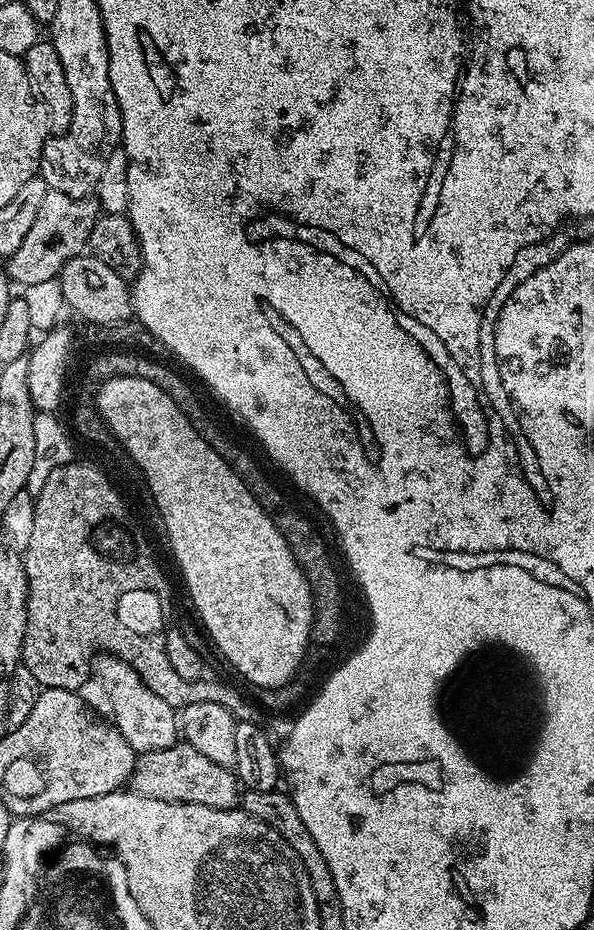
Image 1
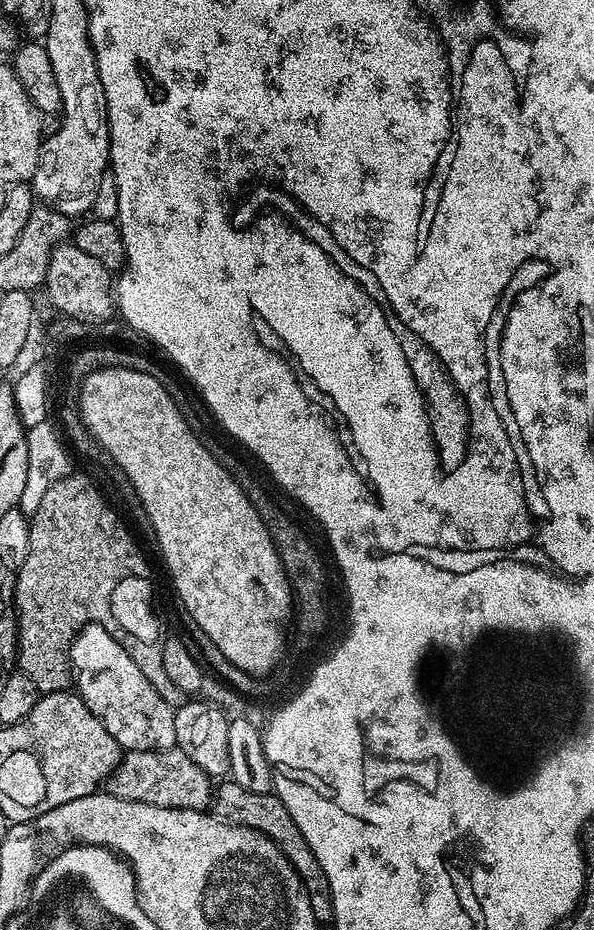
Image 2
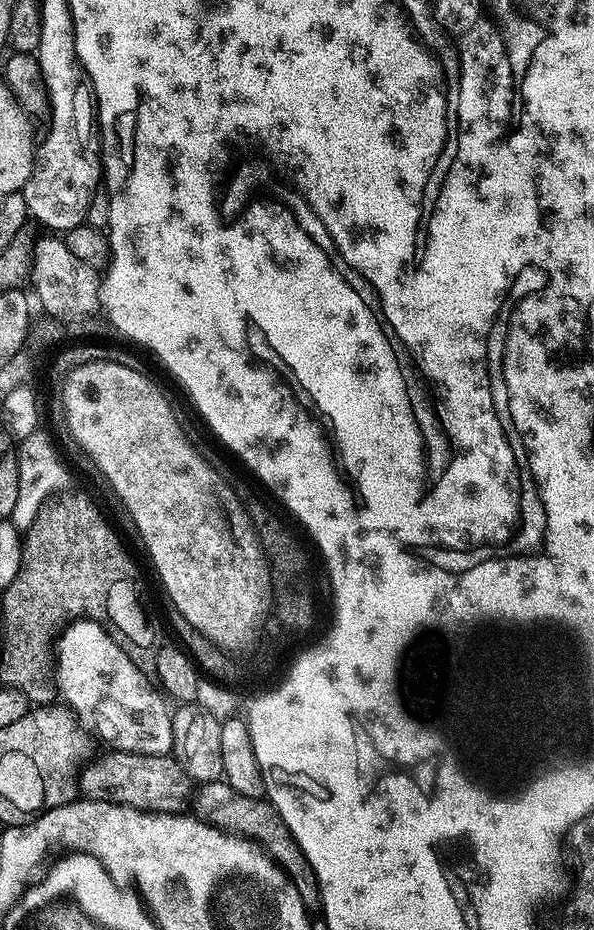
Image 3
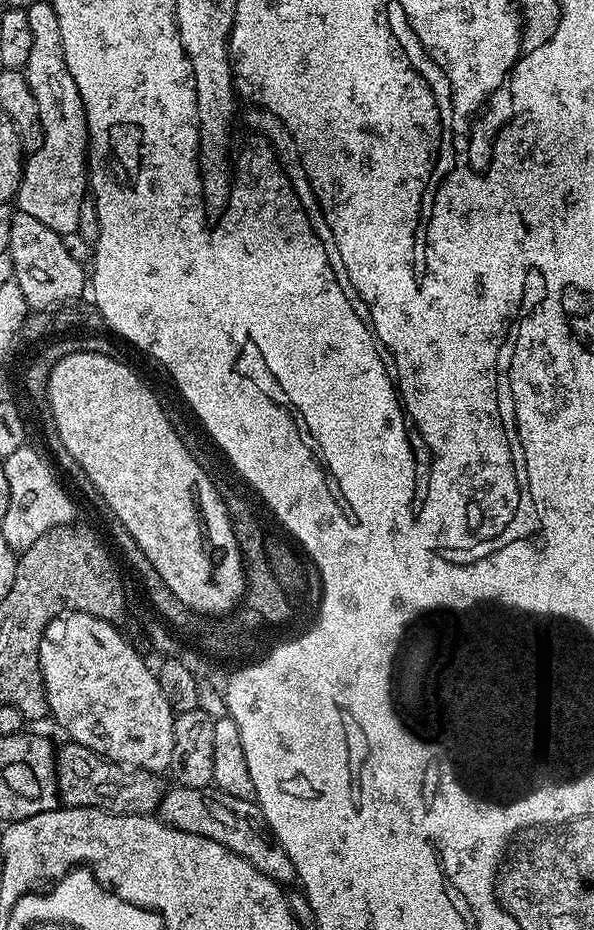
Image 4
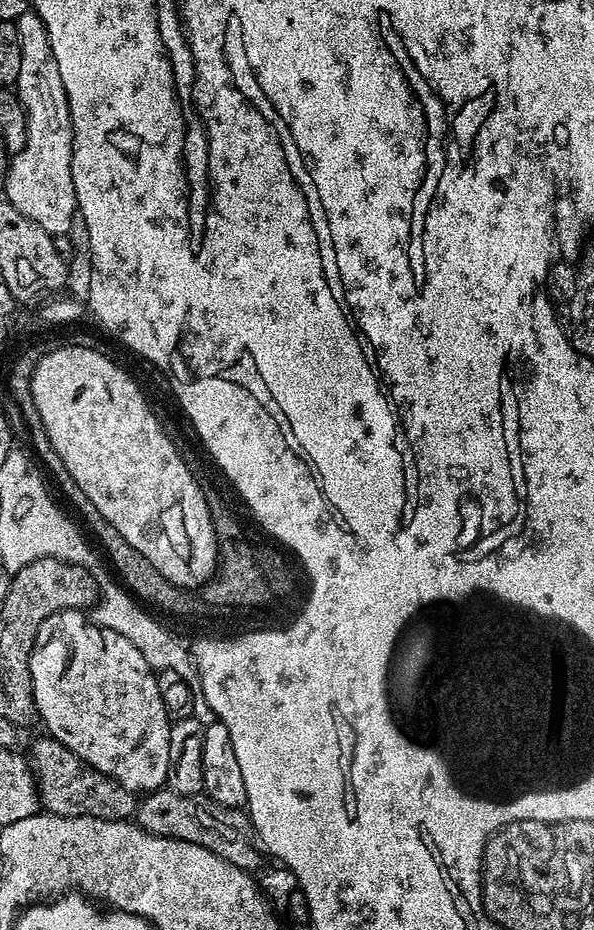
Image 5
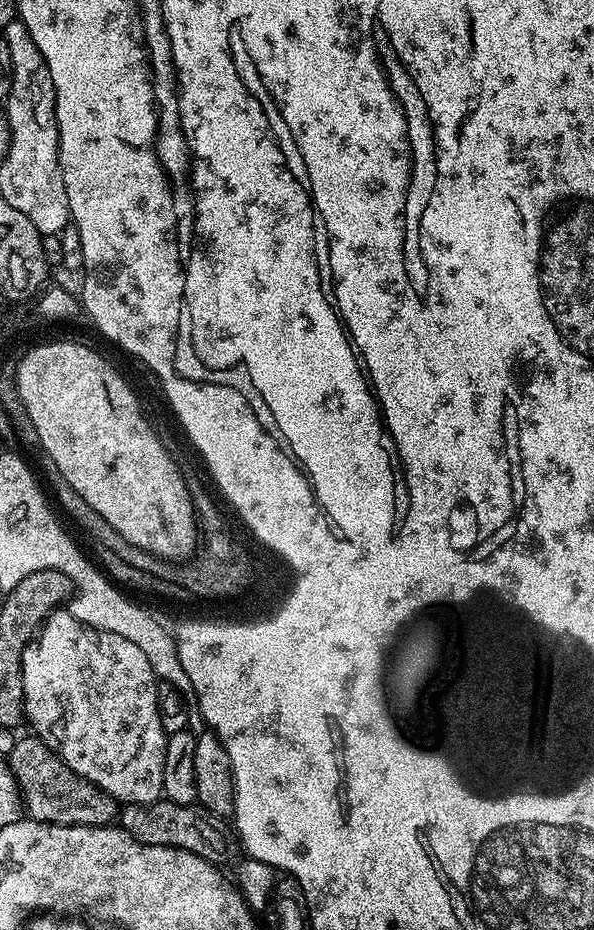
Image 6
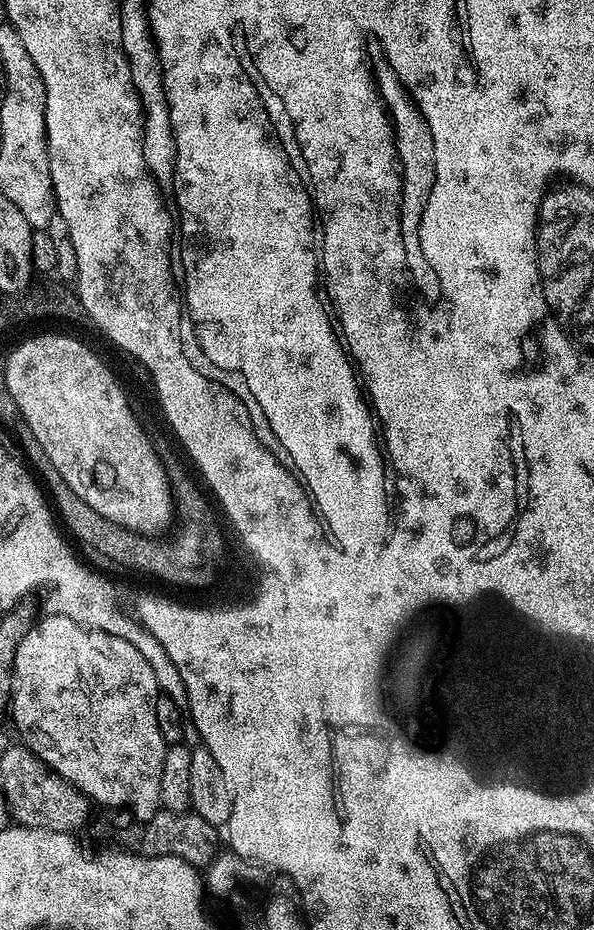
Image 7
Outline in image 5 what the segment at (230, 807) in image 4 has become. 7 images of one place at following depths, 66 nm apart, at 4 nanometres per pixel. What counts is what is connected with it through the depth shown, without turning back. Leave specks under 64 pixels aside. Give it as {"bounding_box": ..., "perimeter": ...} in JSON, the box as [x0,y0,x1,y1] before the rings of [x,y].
{"bounding_box":[134,786,262,874],"perimeter":[[[167,786],[158,788],[147,793],[142,802],[137,803],[134,823],[155,836],[206,846],[206,850],[226,858],[226,862],[243,868],[245,872],[256,874],[261,871],[262,852],[253,839],[251,820],[240,808],[227,808],[203,794],[183,796]]]}

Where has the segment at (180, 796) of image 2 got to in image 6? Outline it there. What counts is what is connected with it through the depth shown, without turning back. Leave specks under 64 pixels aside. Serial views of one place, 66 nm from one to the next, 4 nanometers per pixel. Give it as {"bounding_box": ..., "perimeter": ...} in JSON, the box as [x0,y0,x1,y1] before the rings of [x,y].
{"bounding_box":[6,734,118,826],"perimeter":[[[34,734],[21,735],[6,757],[20,788],[22,808],[31,819],[47,824],[89,824],[108,826],[117,819],[118,802],[94,782],[74,774],[70,766]]]}

